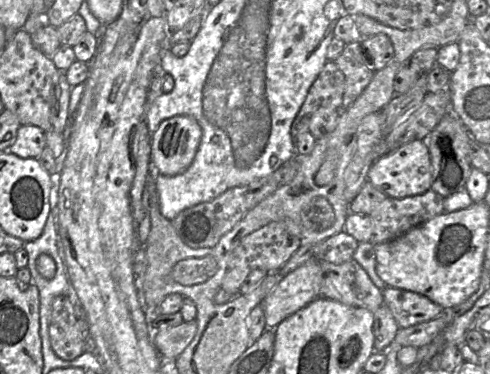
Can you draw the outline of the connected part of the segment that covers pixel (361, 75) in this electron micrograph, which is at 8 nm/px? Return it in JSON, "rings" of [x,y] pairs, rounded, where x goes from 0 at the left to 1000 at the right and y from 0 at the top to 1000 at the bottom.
{"rings":[[[731,104],[708,115],[680,166],[704,203],[706,225],[696,281],[696,294],[704,294],[751,230],[765,193],[743,168],[743,134]]]}

